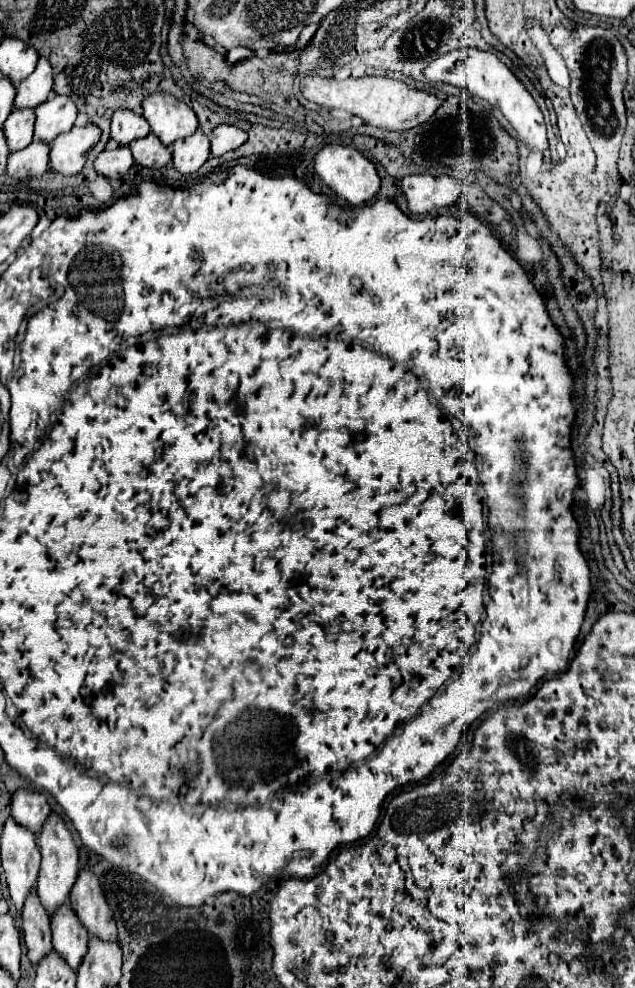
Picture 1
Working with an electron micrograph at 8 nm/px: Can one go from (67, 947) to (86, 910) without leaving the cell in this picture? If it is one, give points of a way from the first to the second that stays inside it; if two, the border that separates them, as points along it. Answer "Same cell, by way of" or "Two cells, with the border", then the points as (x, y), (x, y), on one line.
Two cells, with the border (68, 901), (71, 903), (72, 909), (75, 910), (76, 917), (84, 926), (84, 929), (88, 930), (90, 937)

